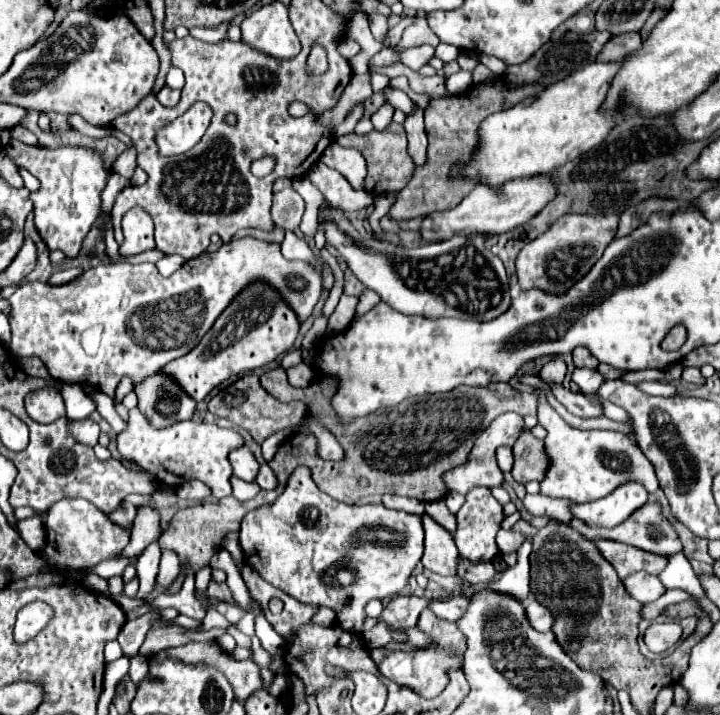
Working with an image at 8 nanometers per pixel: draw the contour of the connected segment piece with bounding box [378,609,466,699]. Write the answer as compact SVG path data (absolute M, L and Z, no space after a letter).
M424 609L424 613L420 613L418 629L426 633L434 641L434 645L428 649L416 649L410 653L404 653L404 651L390 653L380 663L378 669L384 677L394 681L396 685L408 687L414 693L420 693L422 697L432 699L432 697L438 697L448 685L448 669L462 669L462 657L466 653L466 637L460 633L460 629L454 623L438 619L430 609Z

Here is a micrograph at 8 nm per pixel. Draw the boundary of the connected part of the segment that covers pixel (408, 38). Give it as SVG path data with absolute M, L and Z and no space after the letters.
M418 11L416 21L414 21L410 27L404 29L404 35L402 35L402 41L400 41L398 49L404 49L404 47L416 47L416 45L424 45L424 43L436 47L436 45L440 43L438 37L436 37L436 35L432 33L432 29L428 27L424 15L426 15L424 11Z

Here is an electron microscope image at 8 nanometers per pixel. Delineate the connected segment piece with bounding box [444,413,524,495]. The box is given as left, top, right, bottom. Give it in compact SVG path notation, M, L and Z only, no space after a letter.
M504 413L498 415L492 425L488 425L488 429L482 431L482 435L476 439L476 445L472 447L468 461L464 465L458 465L456 469L452 469L452 473L444 473L444 483L448 485L448 491L456 491L466 495L474 485L484 485L484 487L500 487L502 485L502 471L496 463L496 449L500 445L514 445L520 427L524 427L524 421L520 415L516 413Z

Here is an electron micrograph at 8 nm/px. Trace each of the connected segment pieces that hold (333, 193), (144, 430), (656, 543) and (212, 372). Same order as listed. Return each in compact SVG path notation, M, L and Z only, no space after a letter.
M318 161L308 171L308 177L314 183L314 187L320 189L324 199L342 211L360 211L374 203L370 193L352 189L350 183L346 181L346 177L342 177L338 171L326 167L322 161Z
M134 407L130 411L128 425L124 433L118 435L118 451L122 457L134 459L138 465L142 465L146 471L154 473L154 477L168 487L174 487L174 455L178 457L178 475L184 479L198 479L206 483L212 489L212 497L222 499L226 495L232 495L232 467L228 463L228 451L234 447L244 445L244 439L238 435L238 431L218 427L216 423L194 423L194 421L184 421L178 425L172 425L168 429L154 429L146 417Z
M650 501L650 503L642 505L640 509L636 509L636 513L632 513L632 517L628 517L626 521L622 521L616 529L588 529L588 525L584 525L584 521L580 521L580 519L570 519L564 525L576 529L582 537L588 537L590 541L596 541L596 539L612 539L612 541L634 545L638 549L660 553L660 555L674 555L674 553L682 551L682 543L678 539L678 533L672 527L672 523L662 515L662 507L660 507L658 501Z
M254 283L230 303L230 307L216 319L212 329L188 355L170 361L160 369L160 373L172 377L176 385L180 385L184 393L188 393L188 397L202 401L232 373L246 373L276 361L292 347L298 329L300 323L294 311L282 301L282 297L268 285Z

